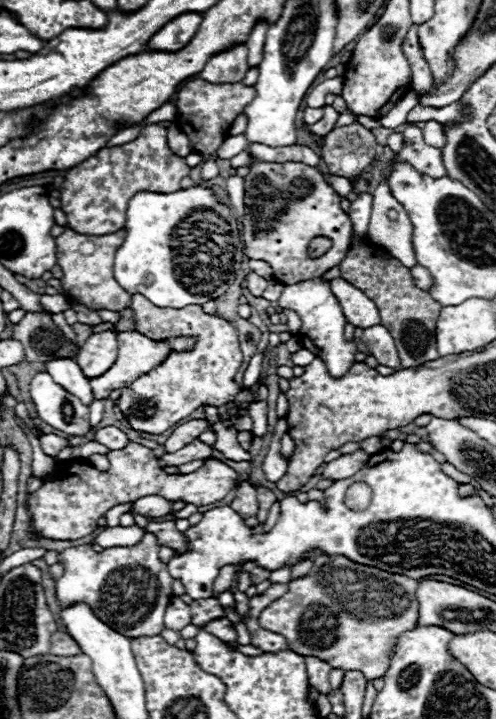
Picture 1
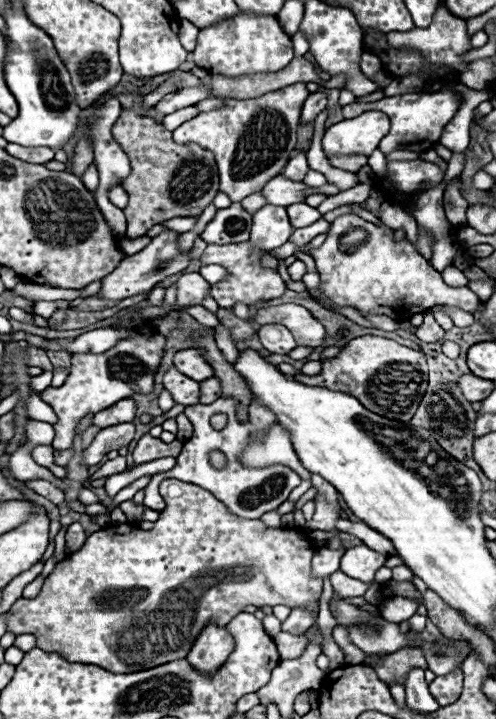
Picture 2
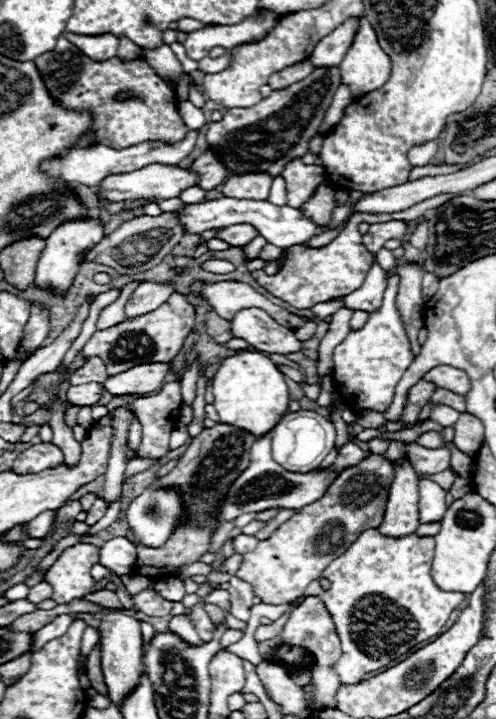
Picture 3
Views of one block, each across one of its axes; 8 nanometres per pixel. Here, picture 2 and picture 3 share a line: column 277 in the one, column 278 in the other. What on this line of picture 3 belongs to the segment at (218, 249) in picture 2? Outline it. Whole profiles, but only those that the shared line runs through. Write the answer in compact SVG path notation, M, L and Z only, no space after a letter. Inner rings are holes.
M440 194L438 198L430 198L418 206L412 206L410 210L398 212L398 214L356 214L346 222L346 226L340 230L340 234L322 248L308 248L304 244L296 244L286 248L286 260L278 274L268 276L262 270L254 270L252 278L266 290L270 290L272 296L288 302L294 308L311 308L313 305L338 298L338 295L346 296L354 290L358 290L364 284L364 278L372 266L372 254L362 244L362 235L358 230L358 224L364 220L416 220L426 214L426 210L438 208L444 202L448 202L452 194ZM308 264L308 266L306 266ZM316 264L316 266L310 266ZM320 264L320 266L318 266Z

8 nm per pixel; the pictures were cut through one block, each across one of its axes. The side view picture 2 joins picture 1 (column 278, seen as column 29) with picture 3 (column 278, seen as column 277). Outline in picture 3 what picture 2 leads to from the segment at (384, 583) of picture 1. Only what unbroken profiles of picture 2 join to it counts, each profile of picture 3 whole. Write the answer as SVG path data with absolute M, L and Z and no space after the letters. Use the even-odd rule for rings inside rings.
M370 454L368 458L364 458L360 464L344 470L334 482L332 486L326 490L326 494L306 506L306 510L296 512L290 520L286 520L270 538L260 540L258 546L252 552L242 554L242 564L236 572L236 576L244 582L248 582L254 590L254 594L264 602L264 604L288 604L294 598L298 598L300 594L304 594L306 586L314 580L320 578L322 570L340 554L346 552L346 548L358 538L360 532L376 528L382 522L384 516L384 506L388 502L388 490L394 482L394 462L388 460L384 454Z

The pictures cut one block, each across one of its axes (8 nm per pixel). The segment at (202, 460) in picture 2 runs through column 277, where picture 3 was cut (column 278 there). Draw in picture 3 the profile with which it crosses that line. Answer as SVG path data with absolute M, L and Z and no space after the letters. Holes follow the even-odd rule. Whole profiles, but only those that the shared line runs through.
M272 432L264 434L254 442L250 448L250 466L232 482L232 486L226 492L226 498L218 510L218 522L232 522L240 514L248 512L264 512L270 508L286 508L286 510L302 510L316 500L324 496L328 486L338 478L338 474L332 468L326 470L310 470L306 474L288 472L282 466L278 466L272 460L270 454L272 444Z

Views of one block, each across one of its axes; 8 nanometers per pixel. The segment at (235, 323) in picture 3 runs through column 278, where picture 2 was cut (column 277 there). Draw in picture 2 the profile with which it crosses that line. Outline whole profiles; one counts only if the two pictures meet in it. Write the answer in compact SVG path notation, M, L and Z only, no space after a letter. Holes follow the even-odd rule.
M282 324L260 326L258 336L260 336L260 342L264 344L264 348L270 350L272 354L290 354L290 350L296 348L296 340Z

